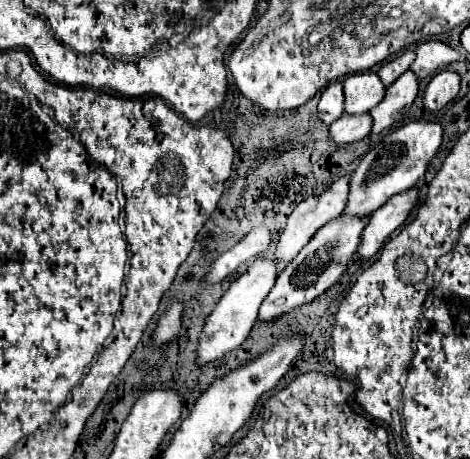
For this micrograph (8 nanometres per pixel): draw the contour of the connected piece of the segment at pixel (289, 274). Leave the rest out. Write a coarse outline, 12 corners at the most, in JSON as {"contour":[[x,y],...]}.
{"contour":[[369,215],[323,225],[275,281],[259,319],[311,303],[347,271]]}

